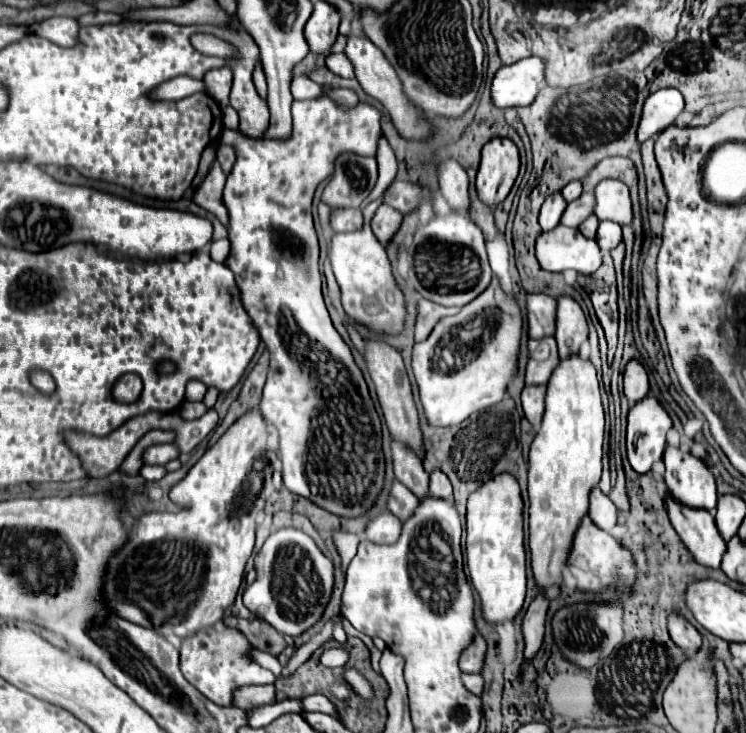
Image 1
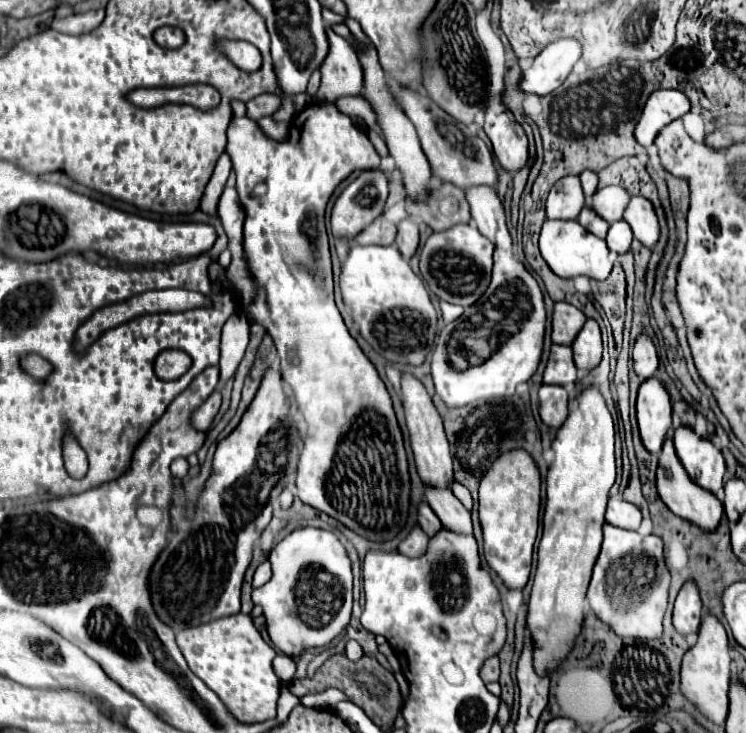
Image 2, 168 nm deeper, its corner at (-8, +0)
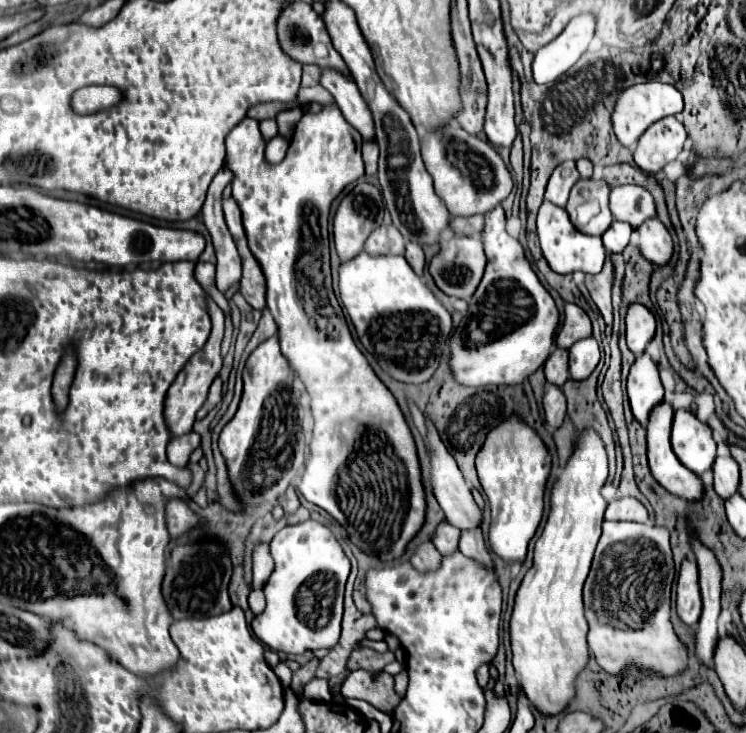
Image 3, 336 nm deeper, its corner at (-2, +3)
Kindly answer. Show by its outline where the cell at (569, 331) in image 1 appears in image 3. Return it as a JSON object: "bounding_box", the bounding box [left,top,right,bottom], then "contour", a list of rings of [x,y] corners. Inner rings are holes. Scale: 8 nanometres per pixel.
{"bounding_box":[569,337,599,381],"contour":[[[593,337],[589,339],[581,339],[577,341],[571,349],[569,349],[569,371],[571,371],[571,379],[575,381],[583,381],[587,379],[593,369],[599,363],[599,345]]]}

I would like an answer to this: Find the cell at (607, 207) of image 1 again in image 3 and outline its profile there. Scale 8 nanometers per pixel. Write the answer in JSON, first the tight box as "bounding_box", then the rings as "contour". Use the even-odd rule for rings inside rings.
{"bounding_box":[639,219,673,267],"contour":[[[659,219],[645,221],[639,229],[639,251],[657,267],[663,267],[673,257],[673,239]]]}

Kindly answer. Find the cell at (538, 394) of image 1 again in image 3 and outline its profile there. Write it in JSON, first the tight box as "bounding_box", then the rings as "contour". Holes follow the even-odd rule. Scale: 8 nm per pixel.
{"bounding_box":[543,385,567,429],"contour":[[[555,385],[547,387],[547,393],[543,397],[543,411],[545,411],[545,421],[549,427],[553,427],[553,429],[561,427],[561,423],[565,419],[567,403],[565,403],[565,395],[559,387],[555,387]]]}

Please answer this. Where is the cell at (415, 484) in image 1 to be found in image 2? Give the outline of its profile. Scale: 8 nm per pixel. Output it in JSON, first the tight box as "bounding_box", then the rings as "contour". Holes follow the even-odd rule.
{"bounding_box":[425,486,471,534],"contour":[[[425,486],[425,500],[437,514],[441,524],[459,534],[471,534],[471,514],[453,496],[451,490],[439,490],[435,486]]]}

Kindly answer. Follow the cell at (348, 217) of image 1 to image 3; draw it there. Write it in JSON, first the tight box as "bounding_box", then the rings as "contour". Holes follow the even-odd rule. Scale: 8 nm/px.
{"bounding_box":[365,225,405,255],"contour":[[[383,225],[369,235],[365,251],[371,255],[387,255],[387,253],[403,255],[405,239],[401,239],[401,233],[393,225]]]}

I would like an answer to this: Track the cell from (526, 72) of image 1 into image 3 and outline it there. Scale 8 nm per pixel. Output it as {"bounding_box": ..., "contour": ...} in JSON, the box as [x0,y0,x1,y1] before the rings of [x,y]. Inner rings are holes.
{"bounding_box":[535,13,595,83],"contour":[[[583,13],[569,21],[563,33],[535,53],[535,83],[551,83],[563,75],[587,51],[595,35],[595,15]]]}

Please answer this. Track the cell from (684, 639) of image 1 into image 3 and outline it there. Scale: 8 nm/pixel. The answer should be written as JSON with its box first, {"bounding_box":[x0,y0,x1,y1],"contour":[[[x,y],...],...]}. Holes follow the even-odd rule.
{"bounding_box":[677,557,701,625],"contour":[[[693,557],[685,559],[677,581],[677,613],[683,623],[695,625],[701,615],[701,593],[697,563]]]}

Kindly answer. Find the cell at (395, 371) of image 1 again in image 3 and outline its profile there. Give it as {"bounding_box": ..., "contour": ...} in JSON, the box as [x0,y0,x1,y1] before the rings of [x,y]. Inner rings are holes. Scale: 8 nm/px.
{"bounding_box":[427,421,483,531],"contour":[[[427,421],[427,427],[429,427],[429,443],[427,443],[427,447],[429,447],[429,453],[431,453],[431,463],[433,463],[433,489],[435,489],[435,497],[437,497],[439,505],[441,505],[441,509],[445,511],[447,521],[451,521],[451,525],[455,525],[461,531],[479,529],[483,525],[483,511],[477,507],[477,503],[475,503],[475,499],[471,495],[471,489],[467,487],[455,459],[445,449],[445,445],[439,439],[439,435],[435,433],[435,427],[431,425],[431,421]]]}

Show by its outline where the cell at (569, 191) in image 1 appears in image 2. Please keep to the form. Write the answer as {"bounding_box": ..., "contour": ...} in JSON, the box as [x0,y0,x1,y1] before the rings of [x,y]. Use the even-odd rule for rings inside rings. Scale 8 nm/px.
{"bounding_box":[579,170,597,200],"contour":[[[585,170],[579,178],[581,178],[581,186],[583,186],[583,192],[585,192],[585,198],[589,200],[593,196],[593,192],[597,190],[597,174]]]}

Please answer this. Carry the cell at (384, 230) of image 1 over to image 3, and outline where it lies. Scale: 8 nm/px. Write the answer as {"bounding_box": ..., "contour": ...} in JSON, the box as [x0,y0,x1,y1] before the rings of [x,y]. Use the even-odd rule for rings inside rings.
{"bounding_box":[405,243,425,275],"contour":[[[409,243],[407,249],[405,249],[405,259],[407,259],[407,263],[413,267],[413,271],[417,275],[425,273],[425,255],[423,255],[423,249],[419,245]]]}

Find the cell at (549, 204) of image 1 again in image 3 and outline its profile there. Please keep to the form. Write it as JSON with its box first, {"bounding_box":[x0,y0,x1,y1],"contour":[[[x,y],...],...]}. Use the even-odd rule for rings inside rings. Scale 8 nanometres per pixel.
{"bounding_box":[545,161,579,207],"contour":[[[563,161],[561,165],[555,167],[555,171],[549,177],[545,199],[559,207],[565,207],[569,199],[569,191],[577,183],[577,179],[579,179],[579,171],[575,169],[575,161]]]}

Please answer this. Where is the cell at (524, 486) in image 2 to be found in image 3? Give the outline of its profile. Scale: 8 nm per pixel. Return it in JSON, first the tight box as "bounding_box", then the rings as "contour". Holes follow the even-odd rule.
{"bounding_box":[477,417,551,563],"contour":[[[507,417],[491,433],[477,457],[477,473],[481,487],[491,505],[489,545],[501,559],[513,563],[523,561],[527,545],[533,539],[545,507],[545,483],[551,473],[551,455],[539,433],[523,421],[523,417]]]}

